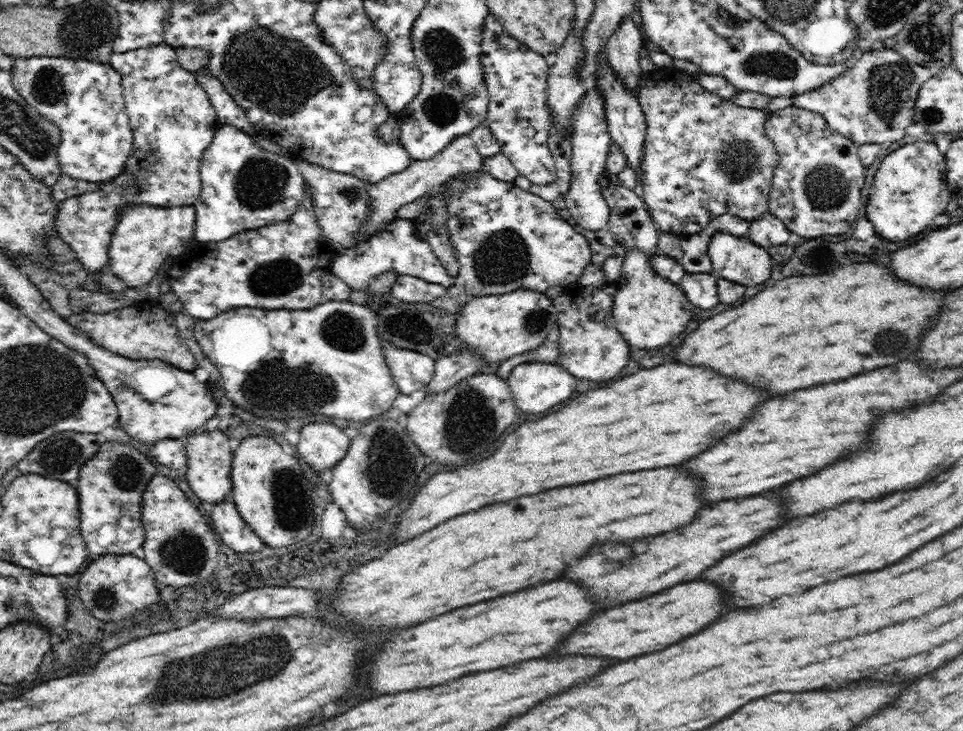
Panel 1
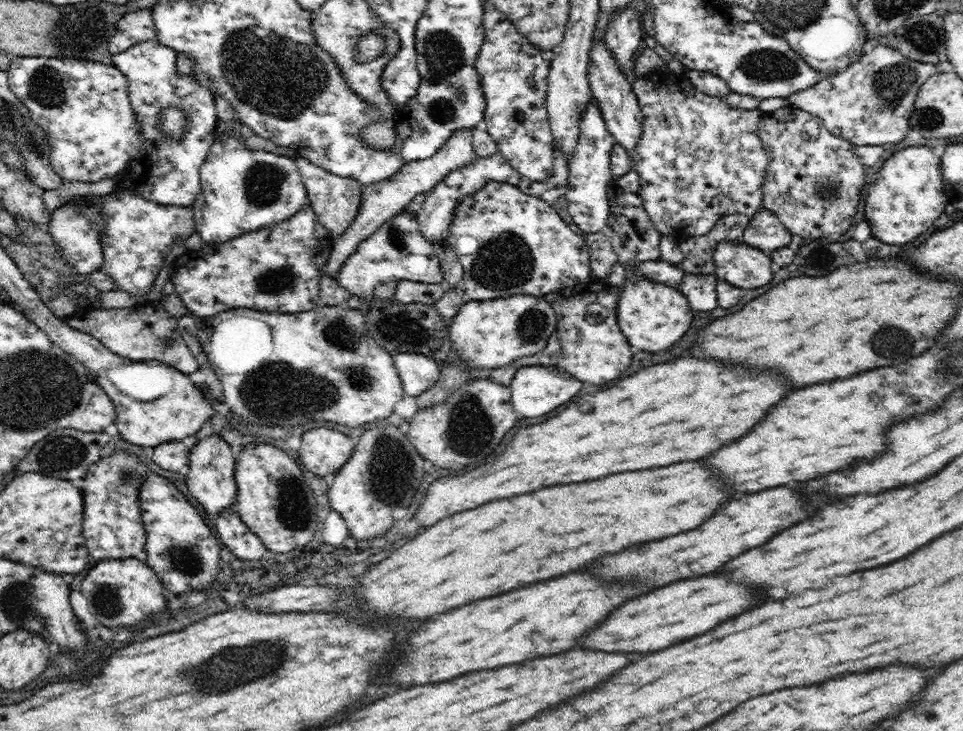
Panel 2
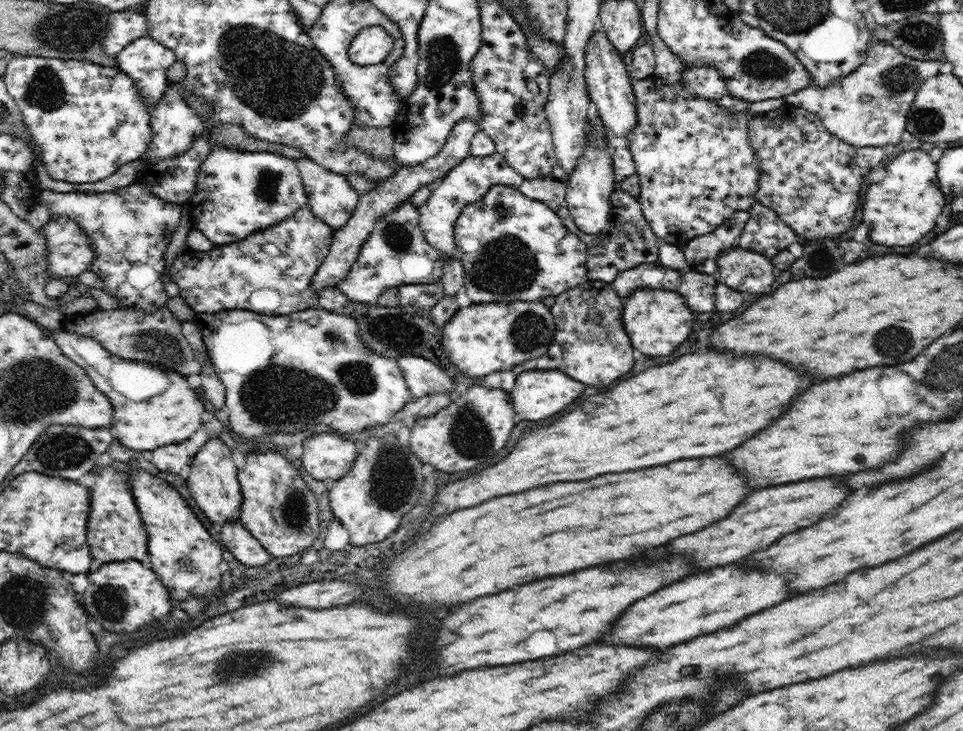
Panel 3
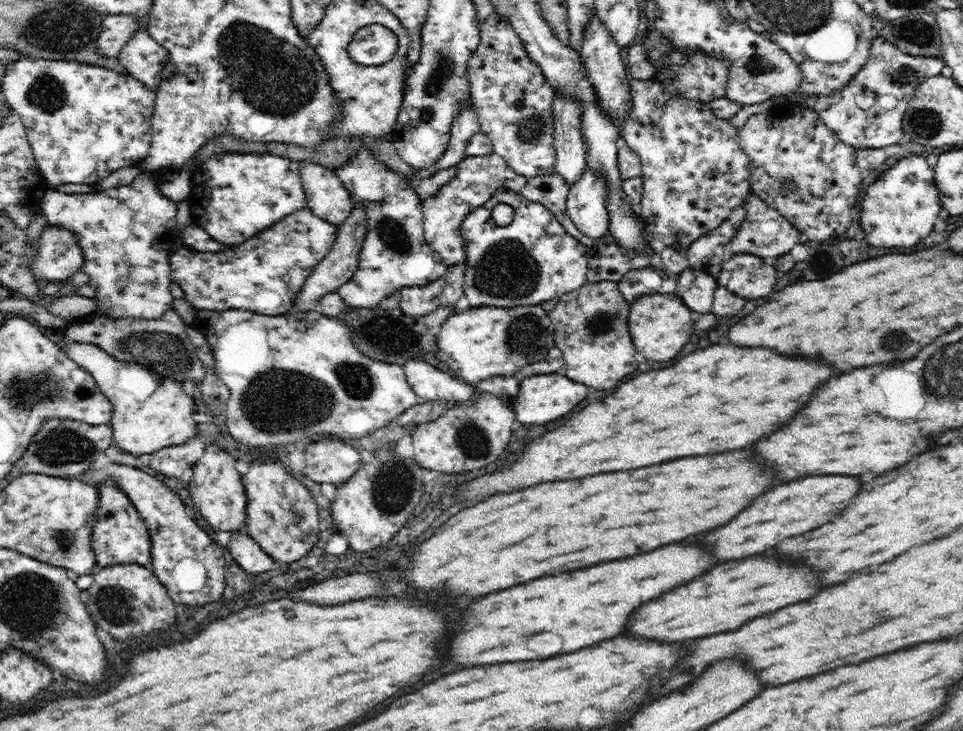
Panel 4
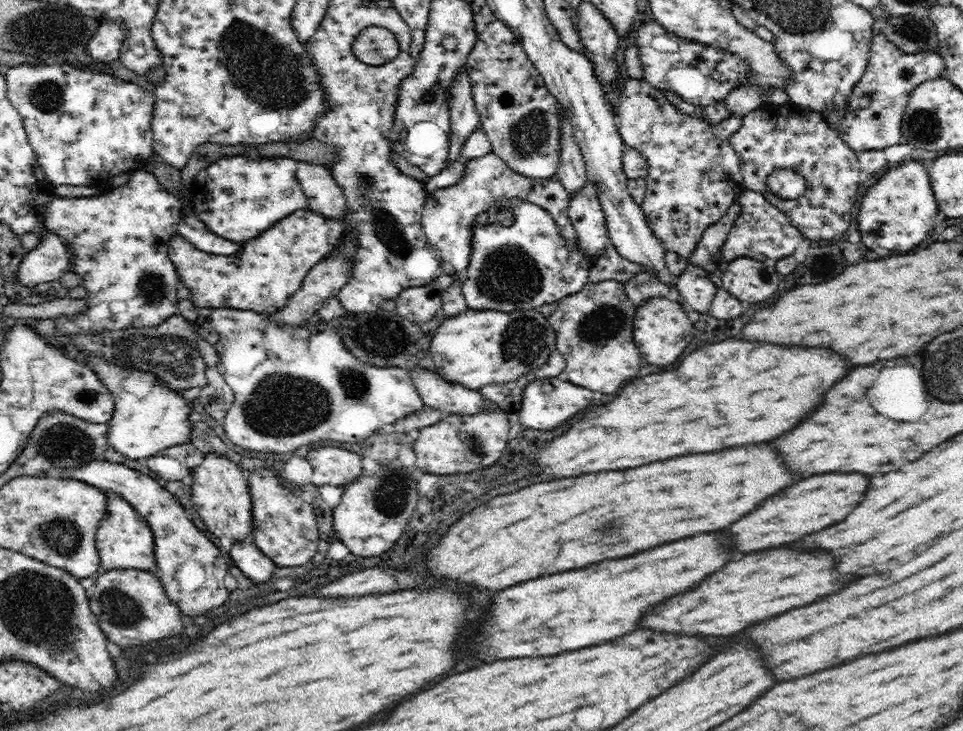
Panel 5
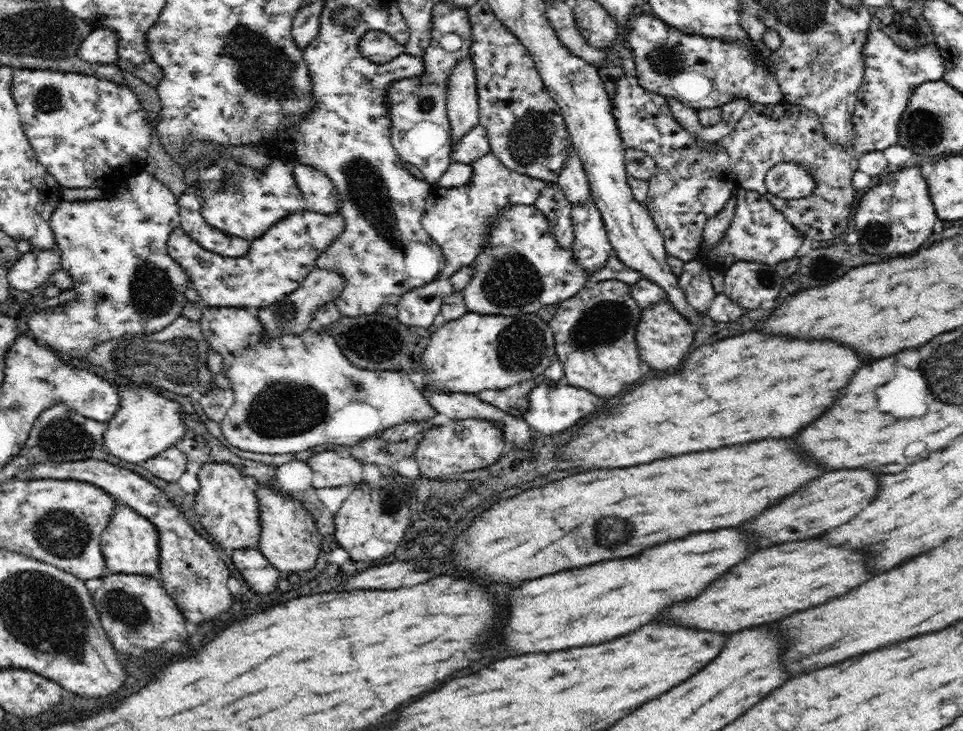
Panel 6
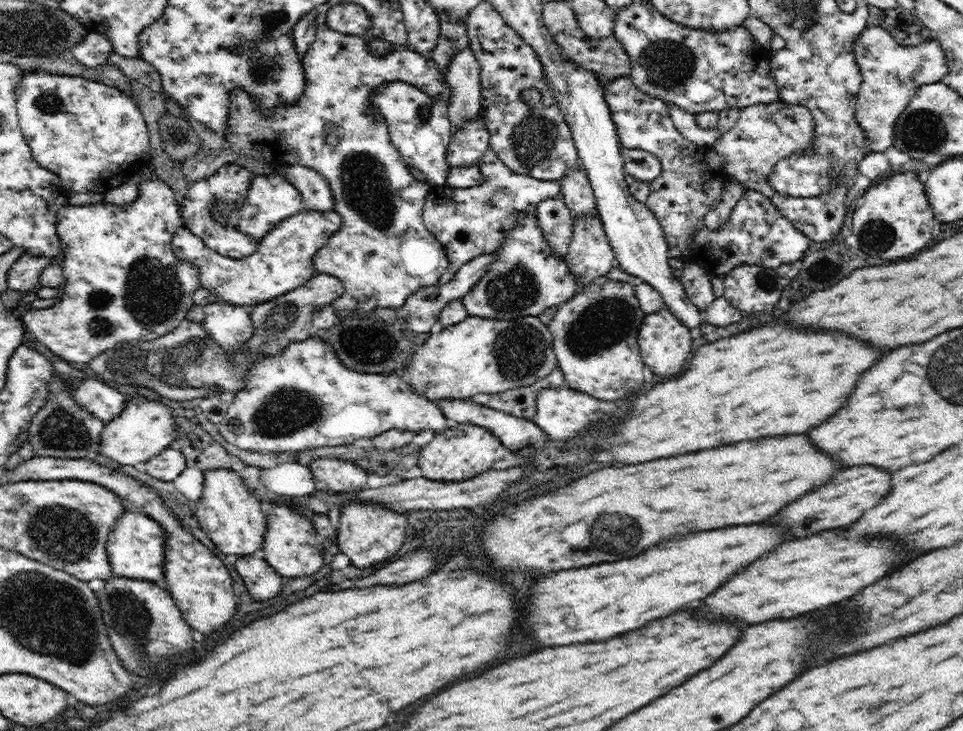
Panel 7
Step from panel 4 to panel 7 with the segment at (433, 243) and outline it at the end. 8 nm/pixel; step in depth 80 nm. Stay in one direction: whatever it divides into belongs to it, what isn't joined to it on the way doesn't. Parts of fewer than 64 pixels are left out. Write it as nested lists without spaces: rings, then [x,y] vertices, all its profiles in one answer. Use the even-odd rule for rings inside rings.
[[[488,147],[478,167],[484,178],[481,184],[469,188],[452,188],[446,184],[434,186],[430,187],[425,198],[422,220],[444,245],[449,262],[449,267],[440,277],[440,284],[450,282],[457,270],[470,259],[500,250],[504,230],[516,226],[520,214],[535,212],[538,203],[546,198],[561,196],[560,179],[538,180],[533,176],[518,174],[500,160],[492,147]]]

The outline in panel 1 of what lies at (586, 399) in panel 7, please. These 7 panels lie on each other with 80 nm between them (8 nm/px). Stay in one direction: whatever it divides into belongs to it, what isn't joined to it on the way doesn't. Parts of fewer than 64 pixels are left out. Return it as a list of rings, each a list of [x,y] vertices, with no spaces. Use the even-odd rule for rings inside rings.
[[[558,362],[555,364],[525,363],[511,370],[507,384],[514,402],[526,414],[540,414],[550,410],[552,406],[568,400],[576,390],[576,378],[566,371]]]

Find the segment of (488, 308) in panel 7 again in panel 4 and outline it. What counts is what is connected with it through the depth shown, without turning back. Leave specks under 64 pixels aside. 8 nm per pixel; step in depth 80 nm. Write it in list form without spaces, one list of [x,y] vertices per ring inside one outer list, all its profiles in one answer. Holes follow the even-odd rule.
[[[498,188],[492,198],[468,212],[462,220],[462,237],[466,243],[465,283],[463,291],[471,307],[498,306],[514,308],[548,302],[560,298],[566,292],[584,286],[588,272],[588,247],[570,236],[560,221],[543,204],[528,200],[509,188]],[[496,204],[509,204],[514,208],[513,221],[507,226],[498,226],[492,219],[492,208]]]

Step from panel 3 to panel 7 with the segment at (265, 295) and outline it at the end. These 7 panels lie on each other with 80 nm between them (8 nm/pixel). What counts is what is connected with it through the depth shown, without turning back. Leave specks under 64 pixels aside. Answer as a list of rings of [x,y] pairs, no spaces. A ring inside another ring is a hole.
[[[302,209],[298,214],[280,221],[256,245],[256,252],[244,258],[228,258],[204,245],[204,241],[185,226],[176,228],[172,236],[172,251],[176,258],[186,260],[198,269],[200,288],[207,288],[216,301],[251,307],[272,300],[306,284],[317,270],[313,258],[328,239],[338,232],[342,217],[334,209],[320,212]]]

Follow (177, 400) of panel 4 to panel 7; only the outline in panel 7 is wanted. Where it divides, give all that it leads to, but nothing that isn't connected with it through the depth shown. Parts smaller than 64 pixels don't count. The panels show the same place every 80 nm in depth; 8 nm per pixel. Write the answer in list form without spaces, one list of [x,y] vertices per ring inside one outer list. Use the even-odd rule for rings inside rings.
[[[128,398],[126,406],[120,416],[110,420],[100,438],[102,454],[118,464],[126,466],[146,462],[156,454],[160,454],[164,449],[171,446],[171,442],[176,437],[178,427],[176,420],[172,416],[170,406],[164,405],[156,398]],[[154,400],[154,402],[152,402]]]

